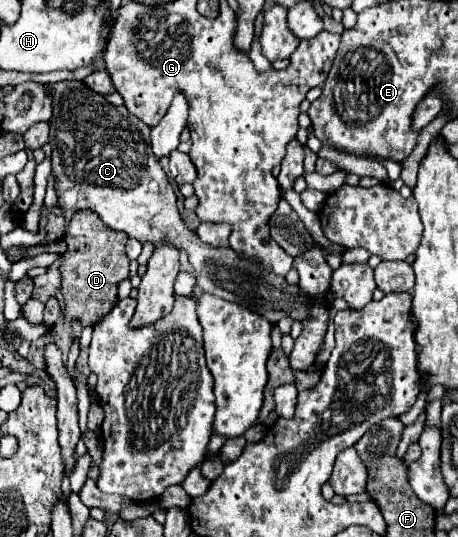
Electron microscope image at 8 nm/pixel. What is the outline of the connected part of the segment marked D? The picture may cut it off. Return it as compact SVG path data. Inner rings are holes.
M79 210L77 214L73 214L69 226L65 228L65 242L67 242L67 252L63 254L63 260L61 260L63 300L51 298L47 302L47 306L45 306L45 322L47 324L55 324L57 318L61 316L61 312L65 312L67 328L71 328L71 320L73 318L79 318L83 328L85 326L93 326L97 322L97 318L101 318L101 314L109 314L109 310L113 310L113 306L117 304L117 284L129 276L129 258L125 254L127 236L105 228L99 222L97 214L89 214L89 210Z

